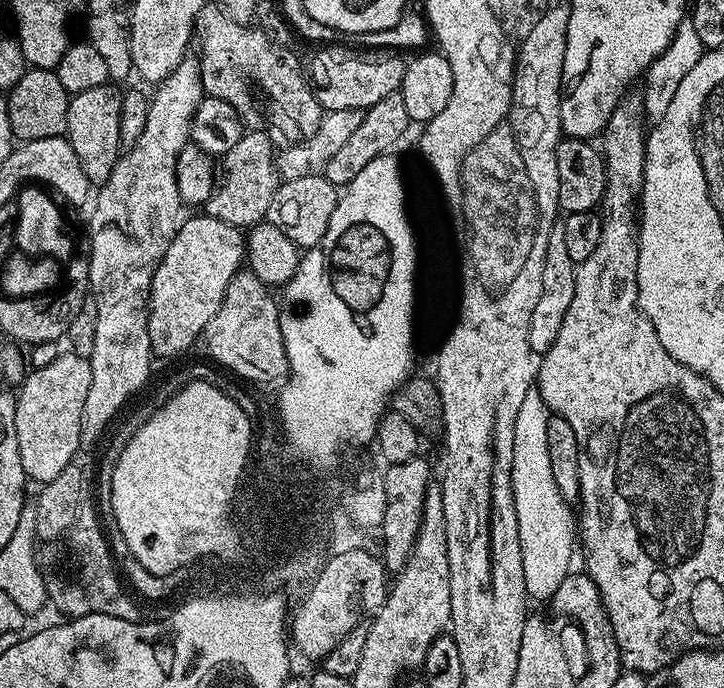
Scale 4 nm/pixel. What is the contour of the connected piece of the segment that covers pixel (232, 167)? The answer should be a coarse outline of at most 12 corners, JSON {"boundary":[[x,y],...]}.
{"boundary":[[259,130],[222,157],[203,211],[241,230],[268,216],[282,183]]}

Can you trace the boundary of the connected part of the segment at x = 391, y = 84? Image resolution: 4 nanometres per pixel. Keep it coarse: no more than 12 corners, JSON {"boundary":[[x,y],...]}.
{"boundary":[[324,46],[310,83],[324,112],[367,110],[400,91],[392,50]]}

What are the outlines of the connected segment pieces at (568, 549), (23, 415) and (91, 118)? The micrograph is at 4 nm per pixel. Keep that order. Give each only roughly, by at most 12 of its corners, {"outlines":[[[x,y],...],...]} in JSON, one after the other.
{"outlines":[[[526,394],[514,422],[512,497],[531,599],[573,571],[578,520],[558,494],[549,410]],[[71,350],[15,393],[18,458],[49,484],[81,451],[92,362]],[[111,83],[68,102],[67,140],[92,186],[122,155]]]}

